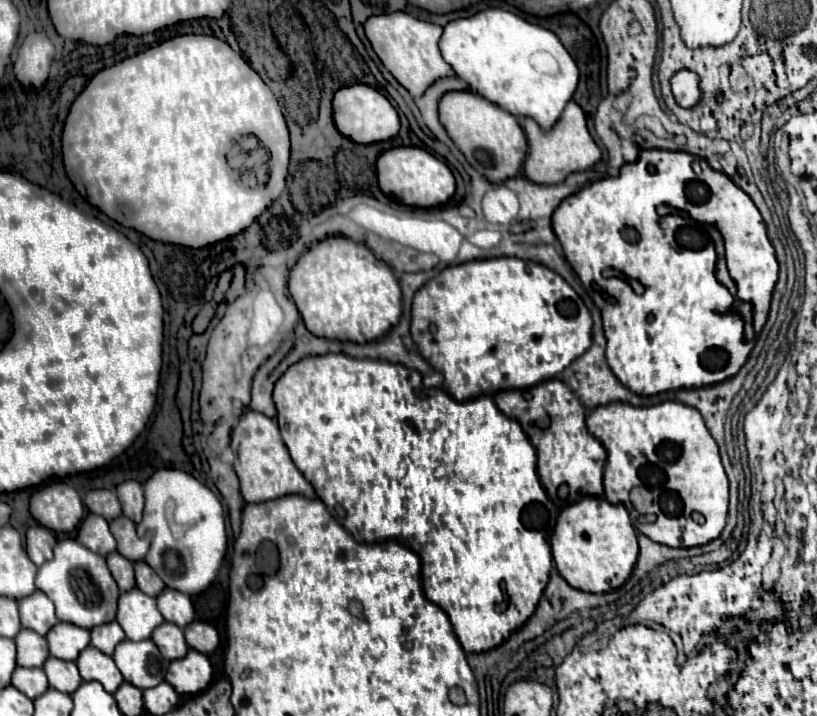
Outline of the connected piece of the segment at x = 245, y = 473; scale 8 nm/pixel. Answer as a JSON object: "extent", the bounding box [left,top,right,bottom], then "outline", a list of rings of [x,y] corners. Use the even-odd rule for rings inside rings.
{"extent":[231,409,315,503],"outline":[[[247,409],[239,421],[239,425],[231,433],[233,449],[235,449],[235,471],[241,481],[241,495],[247,503],[265,503],[285,495],[303,495],[307,499],[315,499],[315,491],[311,483],[299,473],[291,455],[281,439],[279,425],[275,419],[269,419],[263,413]]]}

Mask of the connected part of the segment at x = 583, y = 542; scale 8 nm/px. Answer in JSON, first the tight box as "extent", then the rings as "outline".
{"extent":[551,497,639,593],"outline":[[[585,497],[561,511],[551,535],[551,551],[559,575],[573,589],[585,593],[611,593],[631,577],[639,555],[639,543],[623,505],[611,505],[603,497]]]}

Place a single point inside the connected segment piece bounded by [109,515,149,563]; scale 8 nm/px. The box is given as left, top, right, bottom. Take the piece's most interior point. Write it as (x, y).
(129, 545)

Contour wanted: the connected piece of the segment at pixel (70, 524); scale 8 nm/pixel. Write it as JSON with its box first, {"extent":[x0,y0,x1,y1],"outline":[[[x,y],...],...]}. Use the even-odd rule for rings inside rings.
{"extent":[31,481,85,533],"outline":[[[63,481],[39,489],[31,497],[31,515],[47,529],[57,533],[75,531],[85,515],[79,493]]]}

